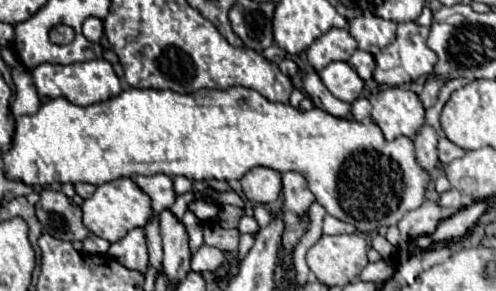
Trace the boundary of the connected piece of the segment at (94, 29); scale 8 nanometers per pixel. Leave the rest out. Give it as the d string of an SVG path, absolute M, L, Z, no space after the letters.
M87 18L83 22L83 36L89 42L99 42L103 36L103 22L99 18Z

